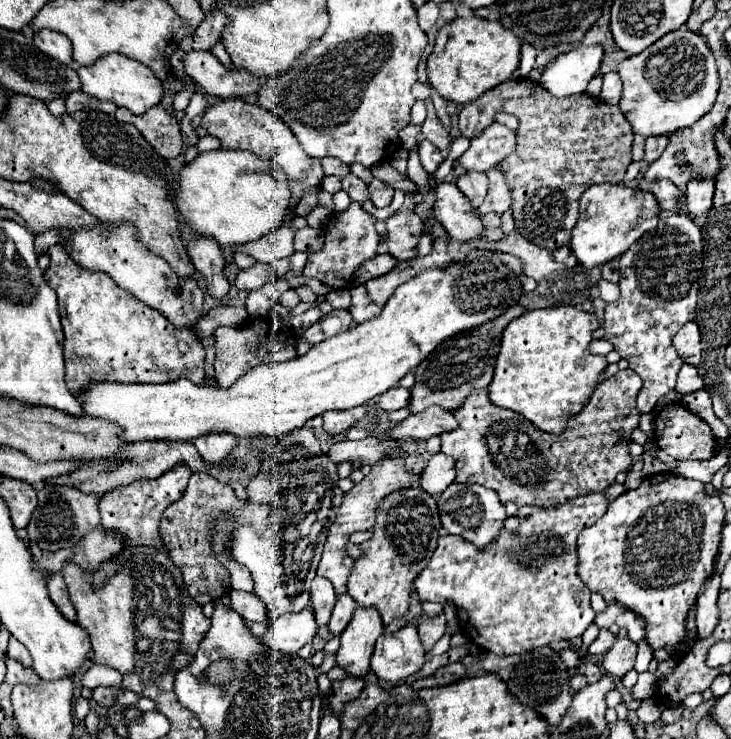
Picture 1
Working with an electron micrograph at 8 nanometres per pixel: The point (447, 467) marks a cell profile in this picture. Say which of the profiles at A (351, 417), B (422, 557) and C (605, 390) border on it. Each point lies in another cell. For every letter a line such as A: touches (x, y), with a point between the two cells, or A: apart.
A: apart
B: touches (426, 491)
C: touches (455, 462)

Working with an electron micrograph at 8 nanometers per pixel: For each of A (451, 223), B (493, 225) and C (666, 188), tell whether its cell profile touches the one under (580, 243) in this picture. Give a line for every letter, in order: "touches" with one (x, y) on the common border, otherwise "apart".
A: apart
B: apart
C: touches (652, 195)

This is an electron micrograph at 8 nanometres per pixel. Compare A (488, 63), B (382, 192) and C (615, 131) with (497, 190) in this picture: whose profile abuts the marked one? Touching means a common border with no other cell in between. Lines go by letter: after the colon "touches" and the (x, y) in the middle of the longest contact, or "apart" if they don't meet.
A: apart
B: apart
C: touches (507, 184)

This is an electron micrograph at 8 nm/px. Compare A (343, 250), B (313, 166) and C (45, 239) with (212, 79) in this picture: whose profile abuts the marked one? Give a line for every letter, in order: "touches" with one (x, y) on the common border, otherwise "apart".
A: apart
B: touches (231, 97)
C: apart

